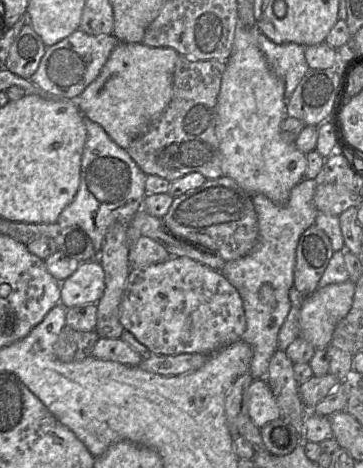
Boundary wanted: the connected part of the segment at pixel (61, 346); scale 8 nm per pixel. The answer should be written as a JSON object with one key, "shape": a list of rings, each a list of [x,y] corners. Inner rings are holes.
{"shape":[[[64,326],[54,344],[54,354],[59,361],[64,363],[82,361],[93,357],[92,350],[98,338],[95,330],[76,331]]]}

